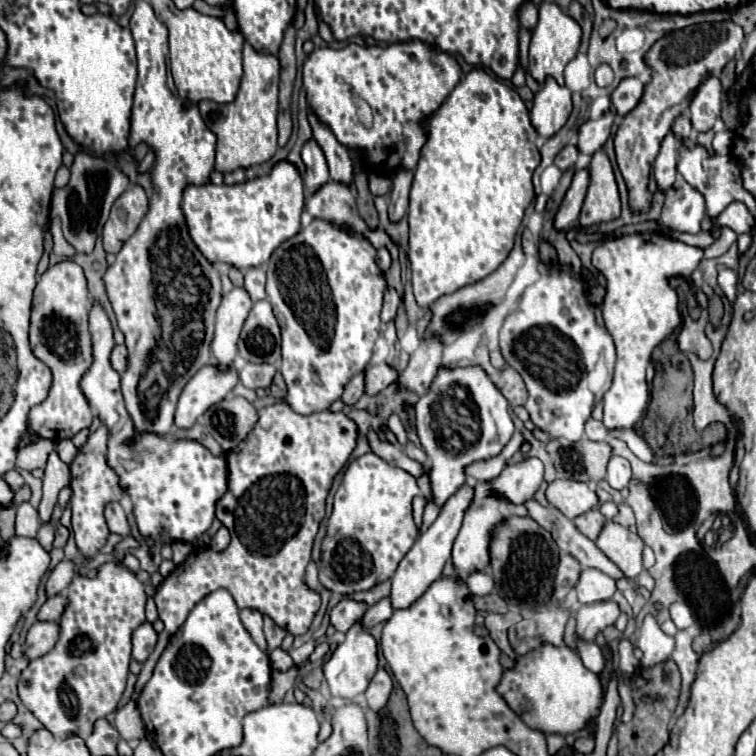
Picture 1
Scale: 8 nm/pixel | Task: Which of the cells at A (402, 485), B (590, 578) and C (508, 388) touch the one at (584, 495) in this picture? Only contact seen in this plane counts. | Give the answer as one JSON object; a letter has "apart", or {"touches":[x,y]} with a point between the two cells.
{"A":"apart","B":"apart","C":"apart"}

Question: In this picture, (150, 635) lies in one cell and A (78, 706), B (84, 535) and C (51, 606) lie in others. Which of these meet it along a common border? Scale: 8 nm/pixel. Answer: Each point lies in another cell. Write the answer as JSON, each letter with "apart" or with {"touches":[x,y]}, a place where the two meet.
{"A":{"touches":[131,638]},"B":"apart","C":"apart"}

